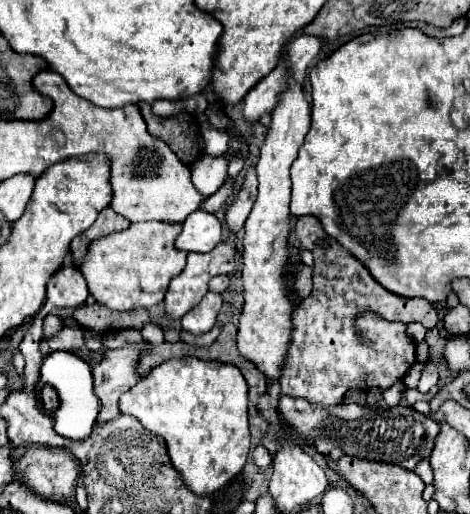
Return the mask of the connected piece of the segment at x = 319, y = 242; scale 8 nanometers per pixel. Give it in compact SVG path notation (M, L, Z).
M314 215L298 217L294 223L294 235L302 247L314 255L314 287L312 293L292 311L292 337L288 345L290 351L286 353L280 375L282 393L306 397L320 405L332 405L342 401L344 393L352 387L364 391L372 387L380 387L382 391L388 389L404 377L406 367L382 367L382 361L374 361L368 347L354 333L354 315L368 309L392 321L418 321L426 329L432 329L438 323L438 311L426 299L408 299L384 289L354 255L350 255L334 237L322 229L322 223Z

